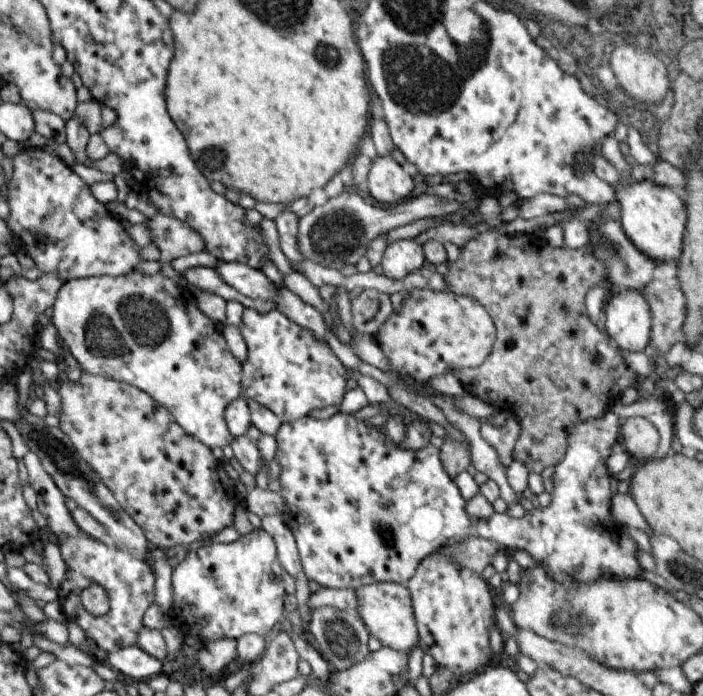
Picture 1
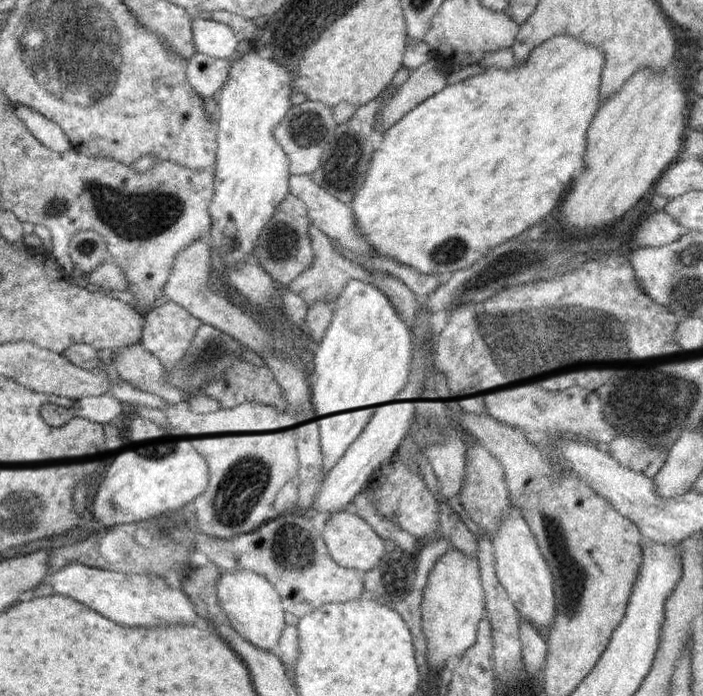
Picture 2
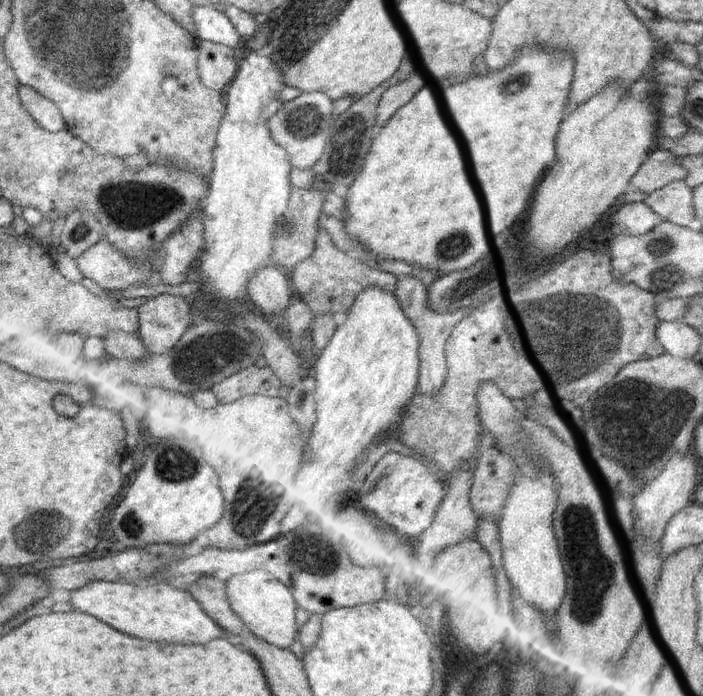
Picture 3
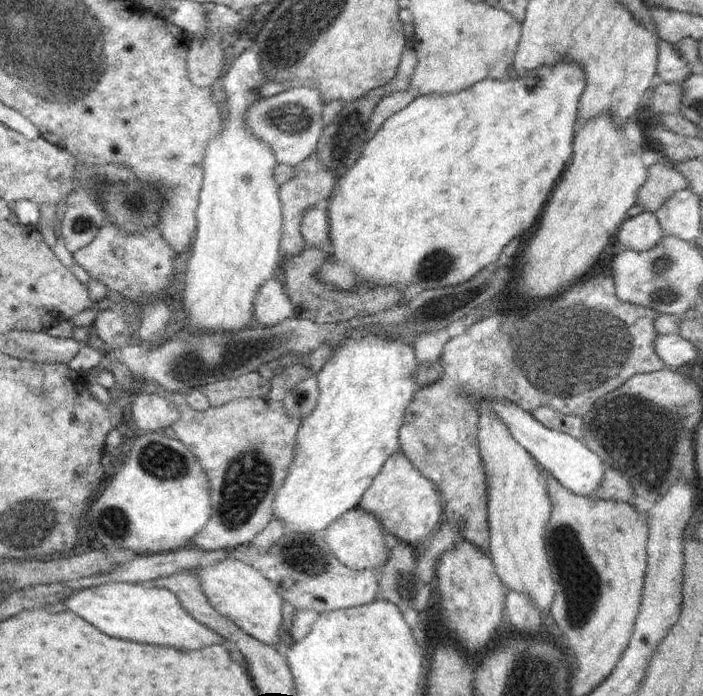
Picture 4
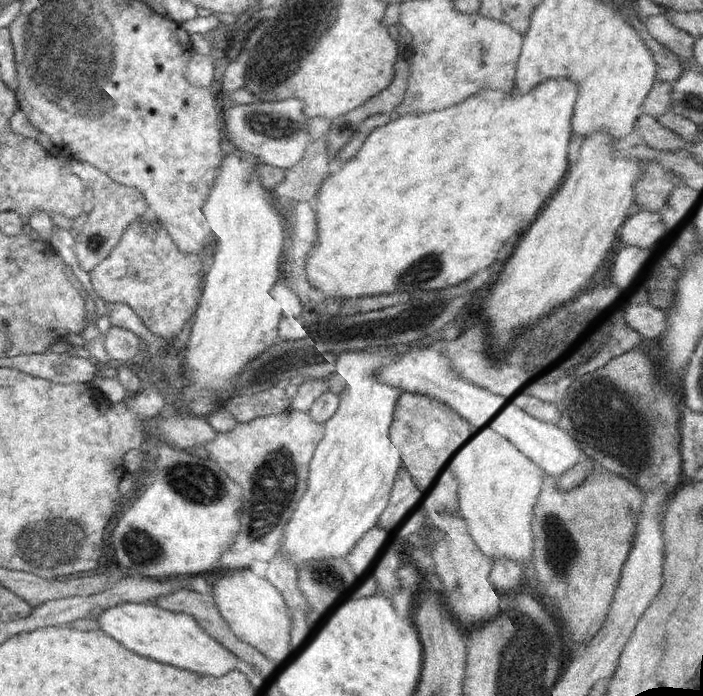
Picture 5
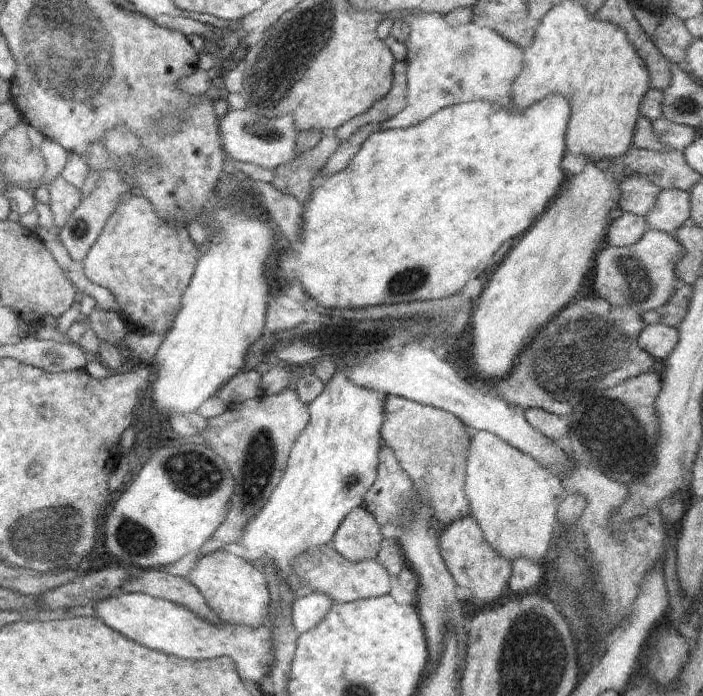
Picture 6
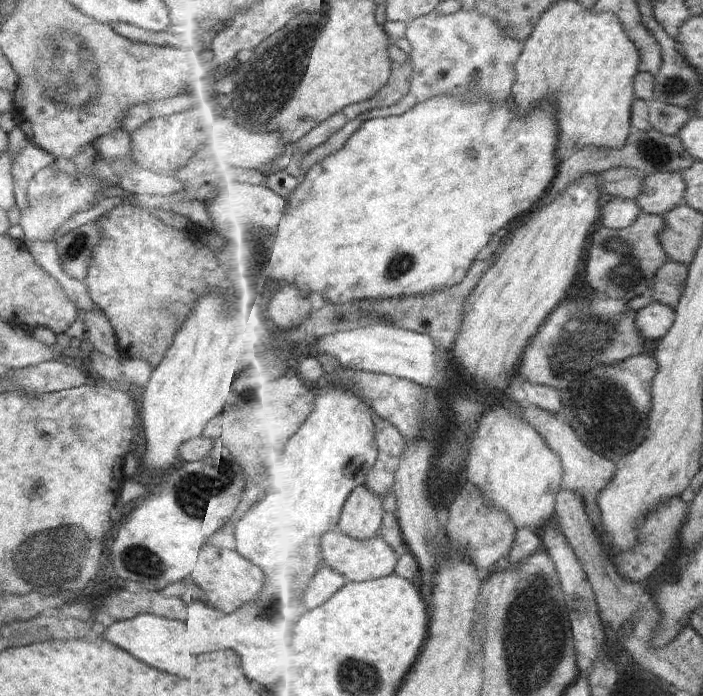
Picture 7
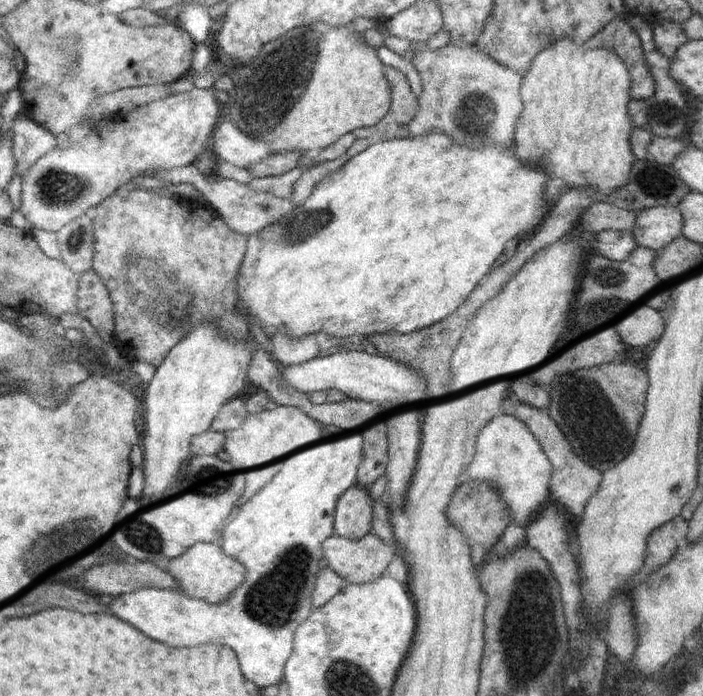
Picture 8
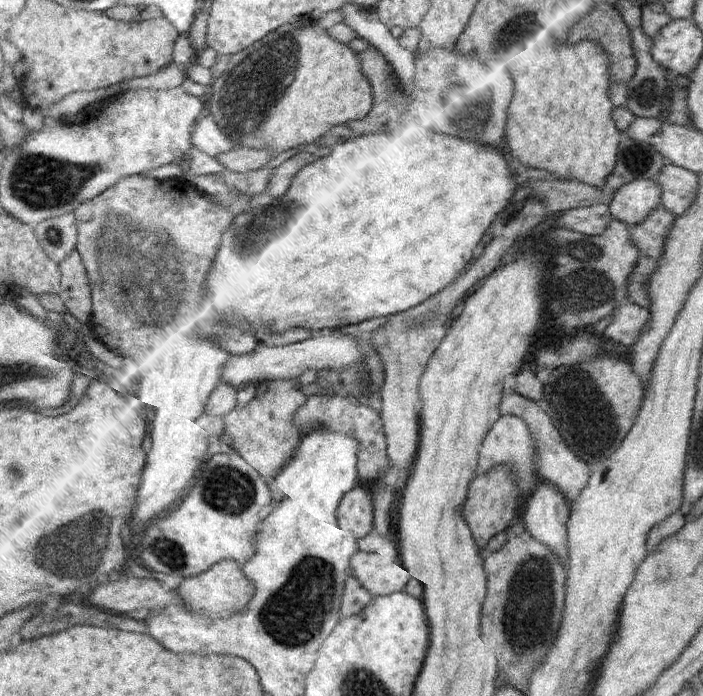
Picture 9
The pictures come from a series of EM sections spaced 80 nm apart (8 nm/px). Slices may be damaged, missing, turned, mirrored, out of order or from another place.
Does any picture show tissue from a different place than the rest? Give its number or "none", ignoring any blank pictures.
1

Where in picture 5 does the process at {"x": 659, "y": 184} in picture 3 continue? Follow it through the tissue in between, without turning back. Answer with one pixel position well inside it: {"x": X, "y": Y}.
{"x": 654, "y": 190}

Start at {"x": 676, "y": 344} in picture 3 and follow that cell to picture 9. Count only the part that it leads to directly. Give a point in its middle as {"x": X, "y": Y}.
{"x": 628, "y": 320}

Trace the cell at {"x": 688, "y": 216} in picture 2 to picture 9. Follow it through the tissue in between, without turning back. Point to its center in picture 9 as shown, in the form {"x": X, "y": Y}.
{"x": 633, "y": 204}

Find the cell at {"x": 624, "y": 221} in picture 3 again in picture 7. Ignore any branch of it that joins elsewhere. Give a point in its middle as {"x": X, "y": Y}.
{"x": 618, "y": 214}

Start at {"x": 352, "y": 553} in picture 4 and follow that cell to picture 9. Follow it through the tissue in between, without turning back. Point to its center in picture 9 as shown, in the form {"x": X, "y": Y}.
{"x": 356, "y": 512}

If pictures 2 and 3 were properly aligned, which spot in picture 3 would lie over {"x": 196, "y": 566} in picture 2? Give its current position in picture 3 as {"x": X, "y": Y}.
{"x": 211, "y": 575}

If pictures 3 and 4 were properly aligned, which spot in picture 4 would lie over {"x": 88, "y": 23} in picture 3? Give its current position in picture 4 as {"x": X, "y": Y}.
{"x": 58, "y": 36}

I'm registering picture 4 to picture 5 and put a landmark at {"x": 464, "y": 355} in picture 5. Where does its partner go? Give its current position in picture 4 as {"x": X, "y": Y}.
{"x": 472, "y": 357}

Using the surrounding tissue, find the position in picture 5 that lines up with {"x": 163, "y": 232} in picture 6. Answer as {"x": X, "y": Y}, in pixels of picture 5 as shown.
{"x": 176, "y": 246}

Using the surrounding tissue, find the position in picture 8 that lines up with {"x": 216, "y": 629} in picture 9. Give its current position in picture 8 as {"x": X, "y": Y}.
{"x": 197, "y": 615}

